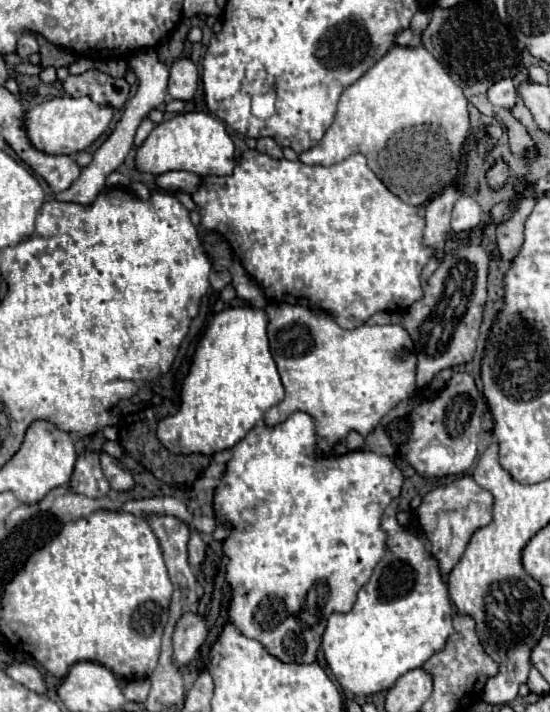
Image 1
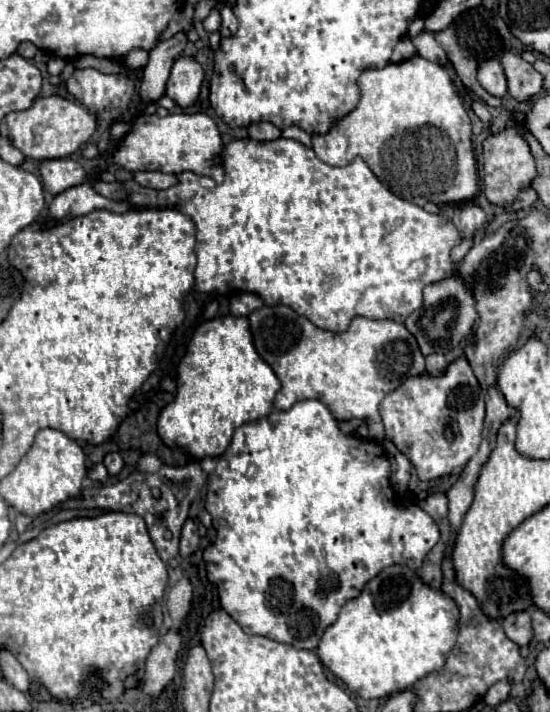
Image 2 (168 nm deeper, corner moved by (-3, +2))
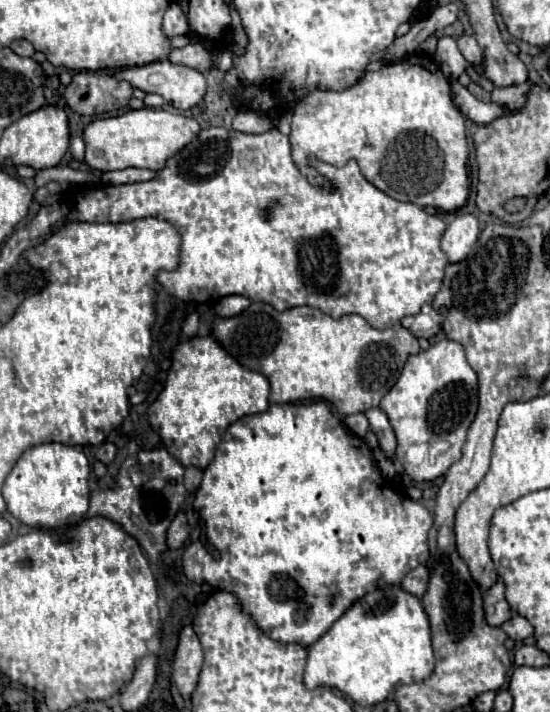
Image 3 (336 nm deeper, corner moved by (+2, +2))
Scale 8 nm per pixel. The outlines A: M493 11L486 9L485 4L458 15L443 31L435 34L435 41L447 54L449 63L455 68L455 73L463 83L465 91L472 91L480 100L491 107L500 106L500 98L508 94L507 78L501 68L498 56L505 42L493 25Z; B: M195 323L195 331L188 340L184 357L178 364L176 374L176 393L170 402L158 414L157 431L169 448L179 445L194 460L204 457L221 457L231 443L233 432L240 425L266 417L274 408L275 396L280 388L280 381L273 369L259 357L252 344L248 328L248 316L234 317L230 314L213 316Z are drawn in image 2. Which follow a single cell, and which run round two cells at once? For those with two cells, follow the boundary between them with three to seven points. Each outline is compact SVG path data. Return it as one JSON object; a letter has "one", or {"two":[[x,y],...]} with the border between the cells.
{"A":{"two":[[497,58],[486,57],[481,60],[476,67],[475,75],[489,93],[500,97]]},"B":"one"}

